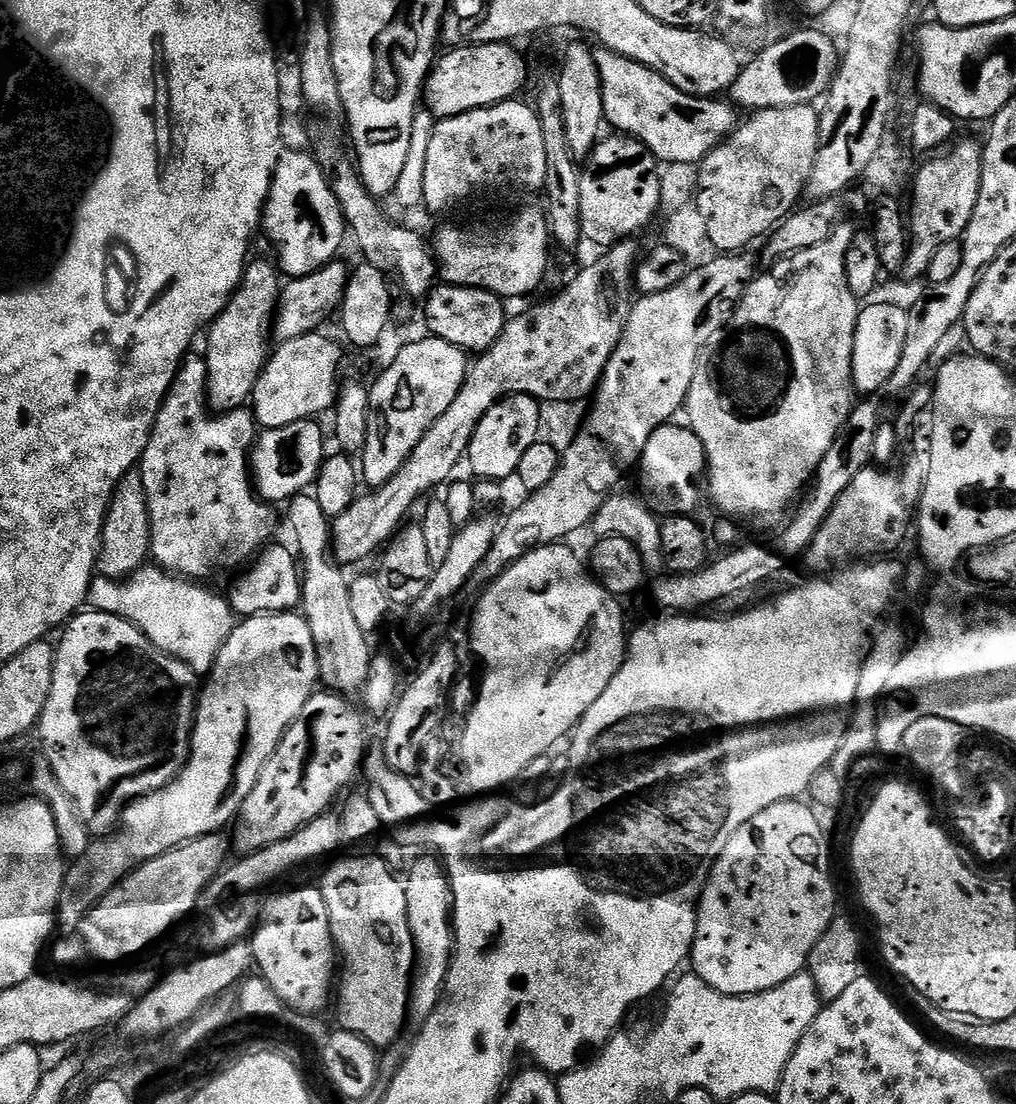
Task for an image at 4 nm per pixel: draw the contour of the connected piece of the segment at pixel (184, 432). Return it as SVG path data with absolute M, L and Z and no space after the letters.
M189 354L180 363L180 369L176 372L174 382L166 394L166 398L160 403L160 409L156 415L156 421L152 427L150 438L146 442L146 450L140 459L138 470L142 474L142 483L146 486L146 498L148 499L148 513L150 514L150 526L152 527L152 551L151 559L165 572L173 573L181 578L187 578L193 582L208 582L211 576L219 572L235 573L239 564L247 565L260 555L262 549L273 539L276 532L276 516L272 513L273 505L269 501L261 500L250 475L250 453L252 445L256 443L258 425L255 416L247 407L235 408L233 412L213 414L208 407L208 367L203 355Z

